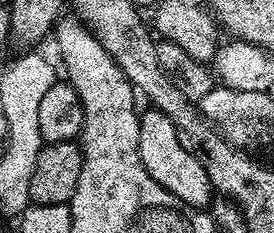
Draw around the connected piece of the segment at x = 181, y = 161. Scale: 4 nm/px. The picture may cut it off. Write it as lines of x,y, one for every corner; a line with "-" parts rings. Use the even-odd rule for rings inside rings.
158,109
154,111
142,111
138,124
140,125
140,161
152,173
152,177
168,193
180,197
188,205
199,209
206,209
211,206
210,198
216,195
213,184
210,183
208,173
204,169
202,160
186,146
183,136
174,125
173,118

